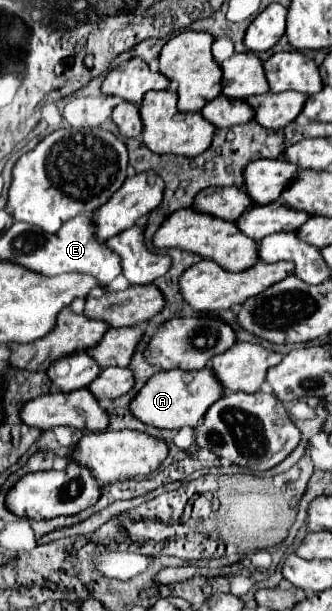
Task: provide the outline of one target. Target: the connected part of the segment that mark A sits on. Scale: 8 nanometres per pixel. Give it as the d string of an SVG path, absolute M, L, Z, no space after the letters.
M204 367L200 371L182 371L182 369L160 371L148 379L148 383L130 403L130 411L140 421L162 429L196 427L198 421L206 415L208 407L214 405L214 401L218 401L224 395L222 389L224 389L222 383L216 379L210 367Z

